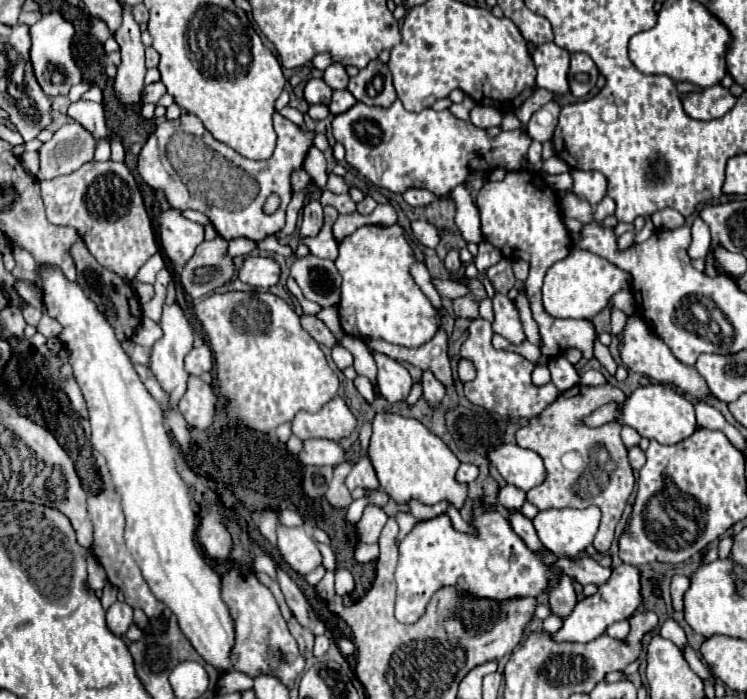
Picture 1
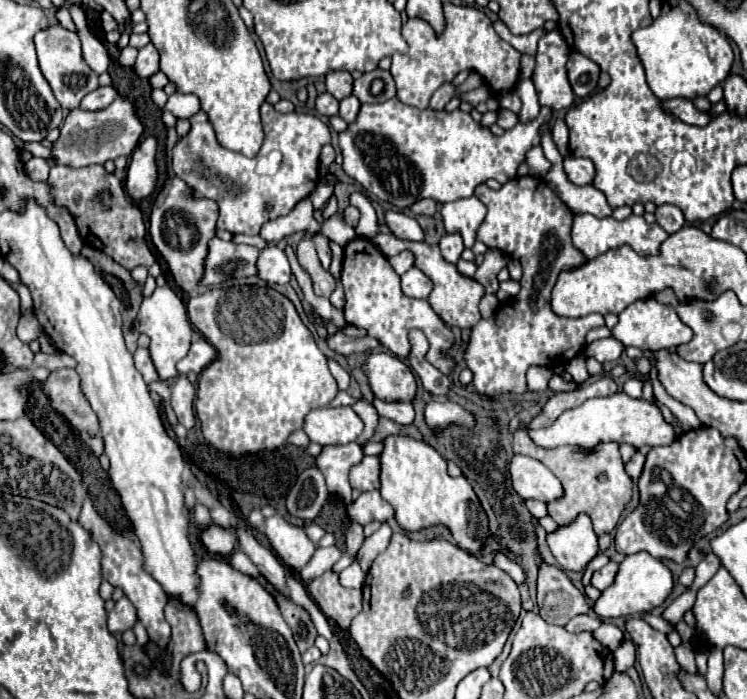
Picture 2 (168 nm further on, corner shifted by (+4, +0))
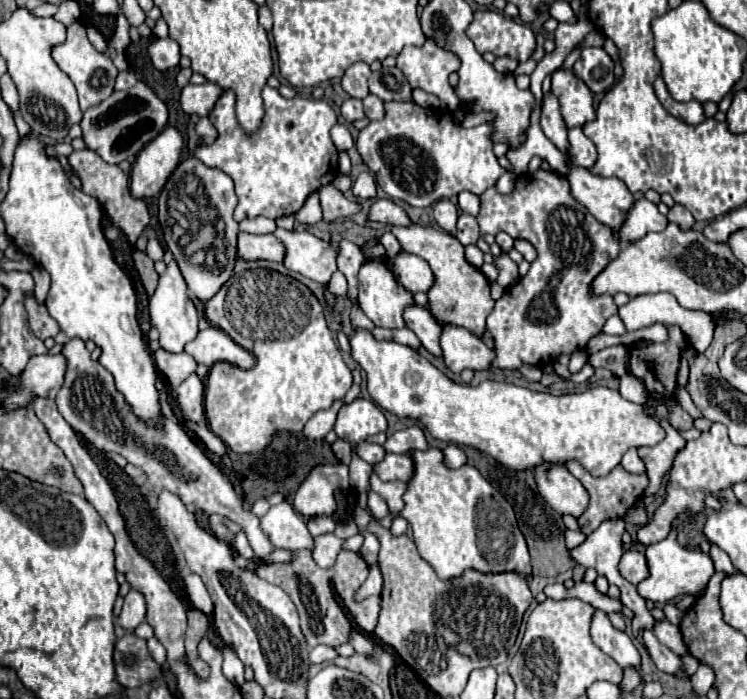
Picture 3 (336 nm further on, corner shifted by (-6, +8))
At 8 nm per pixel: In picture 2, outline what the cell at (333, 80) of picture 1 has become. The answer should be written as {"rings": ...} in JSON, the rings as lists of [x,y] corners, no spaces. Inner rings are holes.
{"rings":[[[333,71],[325,75],[325,87],[335,99],[343,99],[351,95],[353,89],[353,77],[349,71]]]}

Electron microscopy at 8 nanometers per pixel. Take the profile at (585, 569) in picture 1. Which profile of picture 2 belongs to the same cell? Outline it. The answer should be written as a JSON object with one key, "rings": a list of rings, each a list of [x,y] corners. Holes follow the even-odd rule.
{"rings":[[[609,561],[603,569],[599,569],[599,571],[593,573],[593,577],[591,577],[591,585],[597,587],[599,591],[603,591],[603,589],[607,589],[607,587],[613,583],[615,573],[617,573],[617,563]]]}

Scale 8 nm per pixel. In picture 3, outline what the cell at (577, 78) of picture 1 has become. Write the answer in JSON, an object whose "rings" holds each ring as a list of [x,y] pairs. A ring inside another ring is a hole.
{"rings":[[[583,47],[573,71],[593,93],[609,91],[615,81],[613,61],[601,47]]]}

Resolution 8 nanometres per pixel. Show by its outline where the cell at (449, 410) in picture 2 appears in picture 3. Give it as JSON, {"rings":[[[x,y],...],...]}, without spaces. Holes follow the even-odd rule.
{"rings":[[[367,329],[353,331],[353,335],[349,337],[349,345],[349,355],[367,373],[369,395],[379,407],[395,413],[397,417],[419,421],[431,433],[431,437],[439,441],[473,447],[485,455],[491,455],[501,467],[507,467],[511,471],[533,471],[543,463],[565,465],[567,461],[579,461],[585,471],[591,471],[591,475],[605,477],[621,463],[621,457],[627,449],[643,445],[651,447],[665,437],[659,421],[647,415],[643,405],[635,405],[623,399],[617,389],[595,387],[587,389],[585,393],[555,397],[507,381],[481,381],[479,385],[471,387],[451,381],[443,371],[431,365],[415,349],[399,345],[395,341],[377,341]]]}

